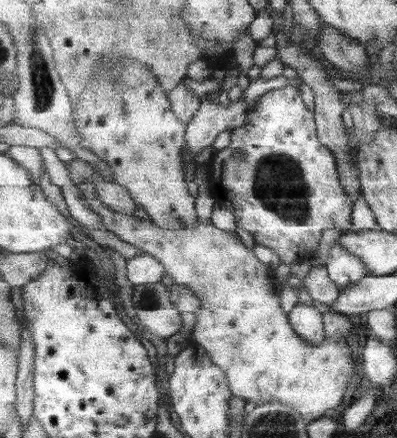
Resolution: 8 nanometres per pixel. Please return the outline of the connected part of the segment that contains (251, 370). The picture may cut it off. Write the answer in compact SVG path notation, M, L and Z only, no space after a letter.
M83 184L79 192L85 202L101 215L106 230L110 230L123 242L128 242L143 253L150 254L160 260L166 268L167 275L177 283L185 284L201 298L203 306L196 313L196 322L191 330L195 343L206 349L206 354L223 369L230 378L230 388L234 396L263 406L269 402L281 402L293 408L308 422L324 417L326 410L337 408L343 404L343 396L347 392L349 382L356 388L357 364L353 360L351 348L345 340L326 340L321 345L311 345L295 332L290 323L290 316L283 312L279 293L276 292L273 270L249 249L237 232L227 232L217 228L210 221L203 223L198 220L194 229L185 228L173 230L161 228L154 221L129 216L127 213L117 212L109 208L99 196L96 186Z

